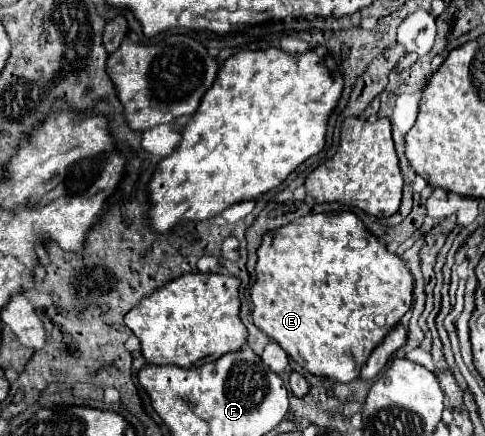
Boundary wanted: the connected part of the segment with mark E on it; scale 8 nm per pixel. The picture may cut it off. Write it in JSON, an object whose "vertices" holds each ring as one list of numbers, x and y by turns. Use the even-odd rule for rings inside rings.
{"vertices":[[340,211,340,213,332,213,332,215,310,213,310,215,304,215,304,217,296,219,296,221,292,221,290,225,282,225,280,229,274,229,274,231,270,231,270,233,266,233,262,237,262,243,258,247,256,283,250,289,250,297,252,297,252,319,254,319,254,325,260,331,264,331,270,339,274,339,302,369,306,367,314,375,330,377,330,379,336,379,340,383,348,383,348,381,352,381,352,379,356,379,360,375,360,367,366,363,366,359,370,357,372,349,386,337,386,333,390,333,396,327,396,323,402,319,402,315,410,309,412,287,414,287,414,277,406,269,404,261,396,253,390,253,386,249,386,245,380,243,378,237,374,237,366,229,366,225,362,223,362,219,358,215,354,215,352,211]]}

